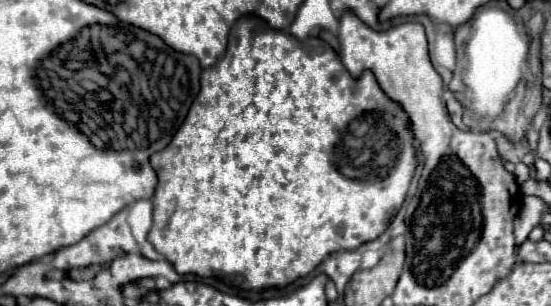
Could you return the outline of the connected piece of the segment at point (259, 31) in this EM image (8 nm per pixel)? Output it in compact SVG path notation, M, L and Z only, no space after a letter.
M245 16L245 18L239 18L239 20L233 24L231 34L229 34L229 46L235 46L235 54L231 54L231 56L227 54L227 56L223 56L215 66L203 70L203 74L201 74L201 92L199 92L197 98L193 100L191 112L187 114L183 126L177 130L177 134L173 136L171 144L169 144L165 150L155 152L155 154L151 156L151 166L153 166L153 170L155 170L157 176L159 176L159 188L155 190L155 196L153 196L153 220L155 220L155 226L151 226L151 230L149 230L149 234L147 234L147 240L153 244L153 248L155 248L165 260L169 260L169 262L175 266L175 270L179 270L179 274L197 274L197 276L203 276L203 278L219 278L219 280L223 280L225 284L233 284L233 286L237 286L237 288L241 288L241 290L283 288L283 286L295 282L297 278L303 278L303 276L307 276L309 272L313 272L313 270L317 268L317 264L319 264L327 254L331 254L331 252L335 252L335 250L357 250L361 244L379 238L379 236L387 230L389 220L391 220L391 218L397 214L397 210L401 208L401 204L403 204L403 200L405 200L405 196L407 196L411 178L413 178L415 168L417 168L417 148L415 148L415 144L413 144L415 138L413 138L413 132L411 132L411 120L409 120L407 112L401 108L401 104L397 104L395 100L391 100L391 98L381 90L381 86L377 84L377 80L375 80L375 76L373 76L371 70L365 70L359 78L353 78L353 76L347 72L347 68L343 66L339 54L337 54L327 42L323 42L321 38L297 40L297 38L295 38L291 32L287 32L287 30L275 30L275 28L269 30L269 28L271 28L271 26L269 26L265 20L261 20L259 16Z

